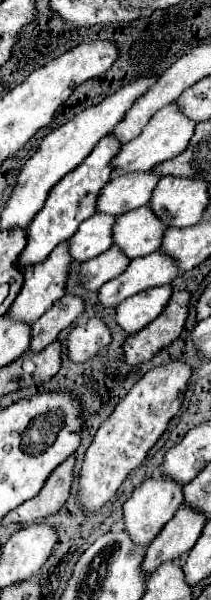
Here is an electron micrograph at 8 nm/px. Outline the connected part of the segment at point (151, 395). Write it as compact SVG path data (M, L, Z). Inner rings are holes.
M174 357L168 363L150 369L146 375L138 379L138 383L134 383L128 395L118 403L110 419L102 423L90 449L86 451L80 471L80 493L82 493L80 501L84 509L88 511L100 509L106 501L114 497L122 481L128 477L128 473L144 461L148 451L166 431L170 419L180 413L182 399L186 389L190 387L192 373L194 373L192 365L188 365L188 361L182 357L180 359Z

